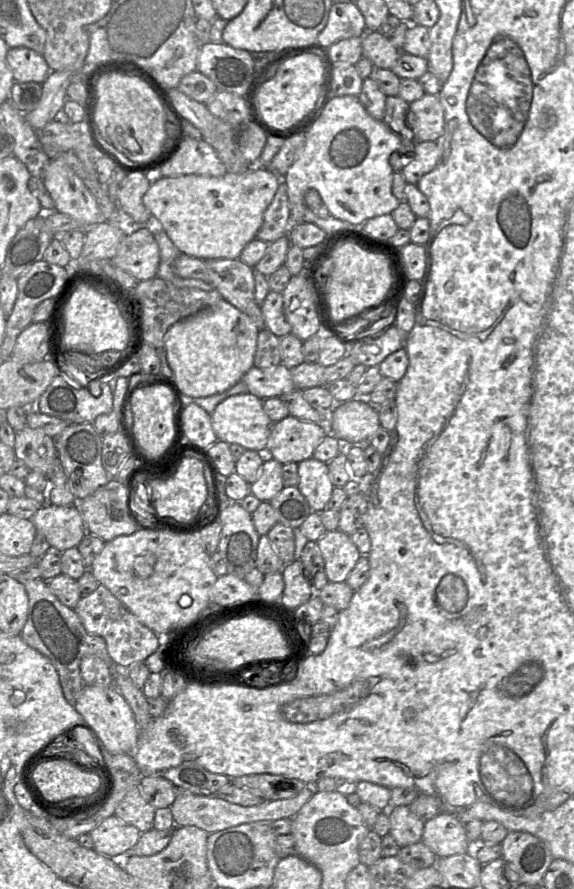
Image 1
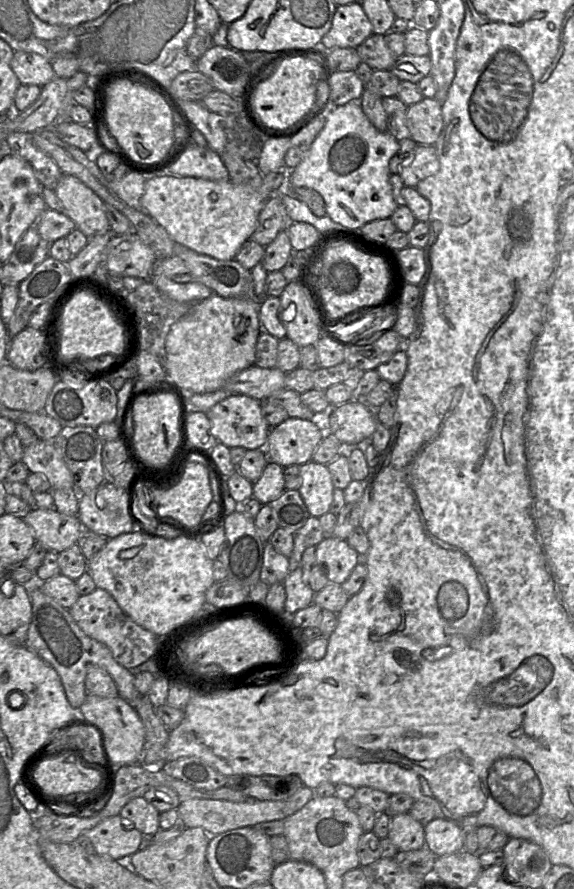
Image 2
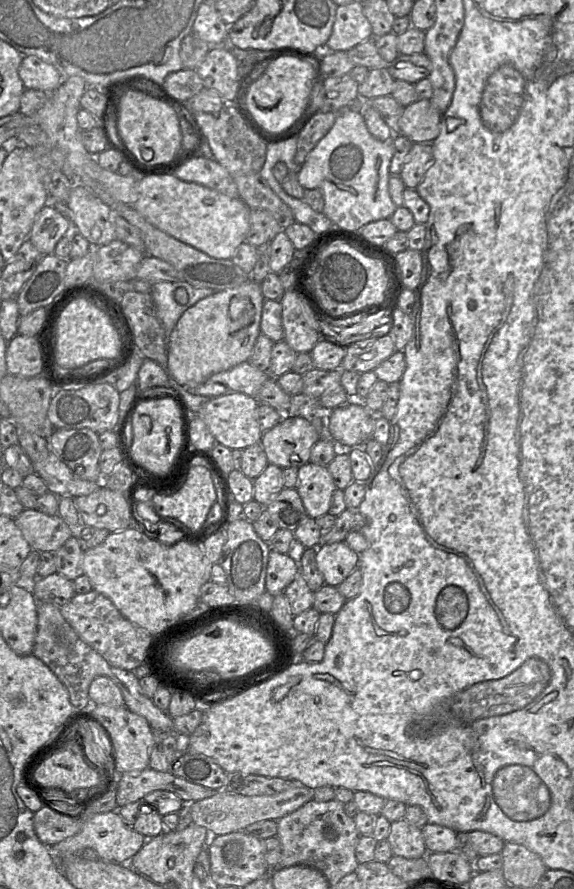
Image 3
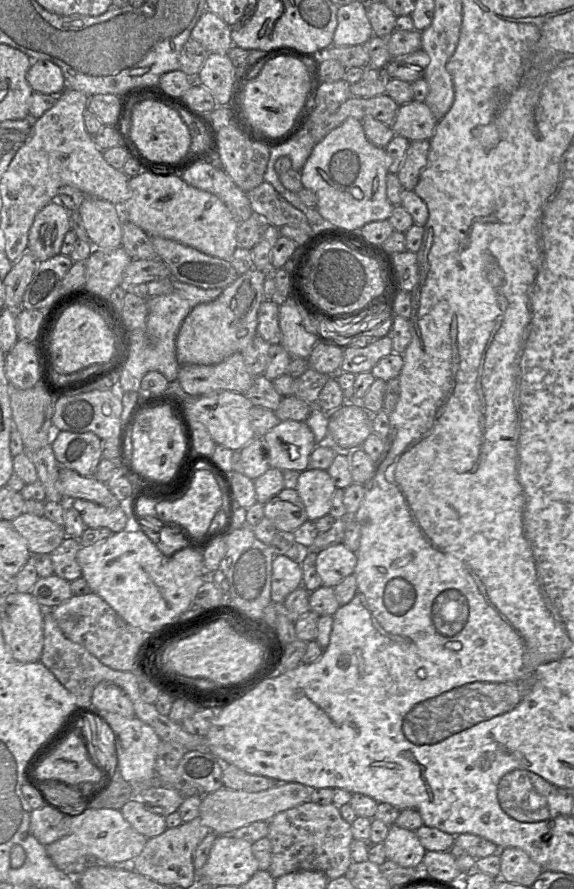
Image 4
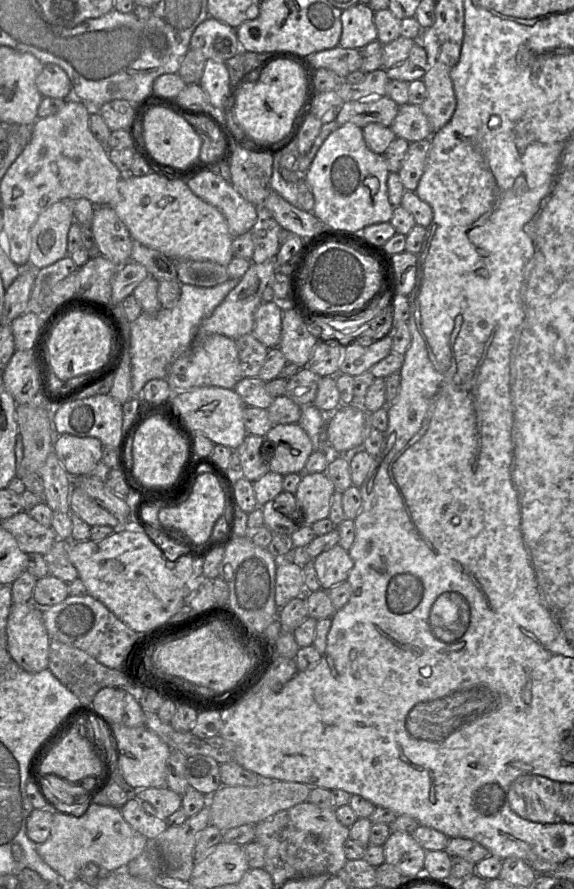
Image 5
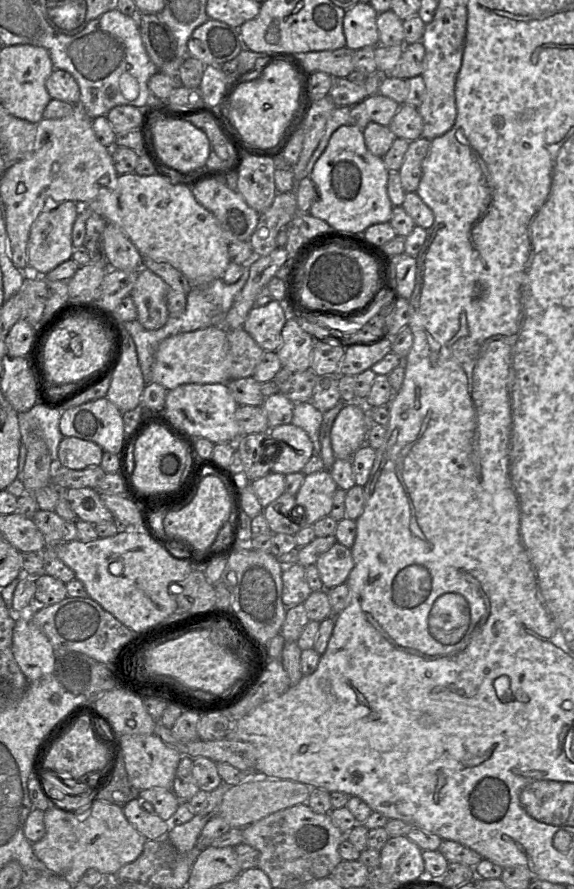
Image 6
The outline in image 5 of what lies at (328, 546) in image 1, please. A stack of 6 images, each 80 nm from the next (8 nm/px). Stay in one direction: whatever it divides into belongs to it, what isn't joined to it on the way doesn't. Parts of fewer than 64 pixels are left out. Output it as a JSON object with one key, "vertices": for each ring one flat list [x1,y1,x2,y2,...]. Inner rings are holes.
{"vertices":[[340,545,322,552,314,559,314,566,321,589,332,587,347,581,353,567,353,560,349,553]]}

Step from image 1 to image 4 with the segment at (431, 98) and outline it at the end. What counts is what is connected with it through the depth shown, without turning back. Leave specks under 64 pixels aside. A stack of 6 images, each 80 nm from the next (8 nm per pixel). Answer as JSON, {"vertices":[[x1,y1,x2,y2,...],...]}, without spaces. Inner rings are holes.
{"vertices":[[412,100,399,107,392,128,409,141,430,140,438,121,424,101]]}

